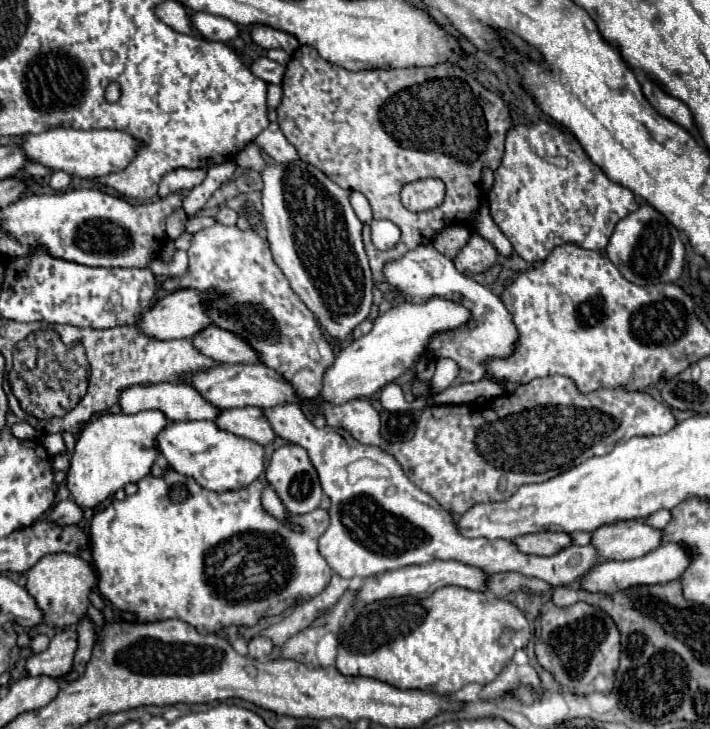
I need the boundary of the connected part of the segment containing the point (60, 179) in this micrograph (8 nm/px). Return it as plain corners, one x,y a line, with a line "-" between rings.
54,172
50,178
50,188
54,190
64,190
70,184
70,176
66,172

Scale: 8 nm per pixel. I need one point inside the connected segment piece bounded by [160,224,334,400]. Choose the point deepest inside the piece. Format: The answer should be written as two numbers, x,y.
253,300

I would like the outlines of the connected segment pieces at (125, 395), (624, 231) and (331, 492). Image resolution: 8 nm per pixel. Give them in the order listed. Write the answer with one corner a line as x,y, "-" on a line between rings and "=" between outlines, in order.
160,382
160,384
148,384
148,386
132,386
120,392
118,406
124,414
136,414
142,410
160,410
166,420
178,422
178,420
216,420
218,408
208,404
192,386
186,384
174,384
174,382
=
640,204
634,212
626,214
614,228
606,254
616,264
620,274
638,286
652,286
664,282
676,282
684,268
684,244
678,230
650,204
=
296,402
272,406
272,408
266,408
262,412
264,412
266,420
270,422
276,436
280,436
292,444
298,444
308,452
308,458
318,472
322,490
330,498
330,508
328,508
330,524
326,528
326,532
318,538
318,552
328,562
328,566
342,578
354,578
354,576
368,578
368,576
376,576
380,572
404,568
410,564
426,564
432,560
456,560
456,562
462,562
468,566
476,566
488,574
492,574
492,572
520,572
524,576
540,578
552,586
562,586
562,584
576,582
586,570
590,570
592,566
596,566
600,562
596,550
590,544
588,546
574,546
572,544
572,546
566,546
564,550
560,550
558,554
546,558
546,556
522,554
508,540
464,538
456,530
454,516
448,510
444,510
432,496
428,496
426,492
416,488
406,478
398,460
392,454
380,450
378,446
360,444
356,438
352,438
348,432
344,432
340,428
332,428
332,426
316,428
304,416
304,412
300,410
300,404
296,404

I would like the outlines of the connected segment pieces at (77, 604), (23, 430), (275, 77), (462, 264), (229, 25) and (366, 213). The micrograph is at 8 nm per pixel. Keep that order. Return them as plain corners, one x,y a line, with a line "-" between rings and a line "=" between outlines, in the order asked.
64,552
42,556
26,572
26,580
28,580
26,582
28,594
36,600
36,604
44,612
44,624
58,626
58,628
78,624
86,616
86,610
90,606
88,594
96,584
96,576
94,576
90,564
74,554
64,554
=
26,422
14,424
14,426
10,428
10,432
12,432
16,438
20,438
20,440
36,440
36,438
40,438
40,434
38,434
30,424
26,424
=
258,58
254,64
252,64
252,74
258,76
260,80
268,82
268,84
280,84
282,78
284,78
284,72
286,68
270,58
=
472,234
472,238
468,240
466,248
462,248
454,260
458,272
462,274
482,274
484,270
488,270
498,258
498,252
494,250
494,246
490,242
486,242
484,238
480,238
478,234
=
192,12
192,26
206,38
214,42
230,42
238,38
238,26
222,16
212,16
206,12
=
352,192
350,202
352,202
352,208
354,208
356,216
360,218
360,222
370,224
370,222
372,222
372,210
370,210
370,204
368,204
366,196
360,194
360,192

